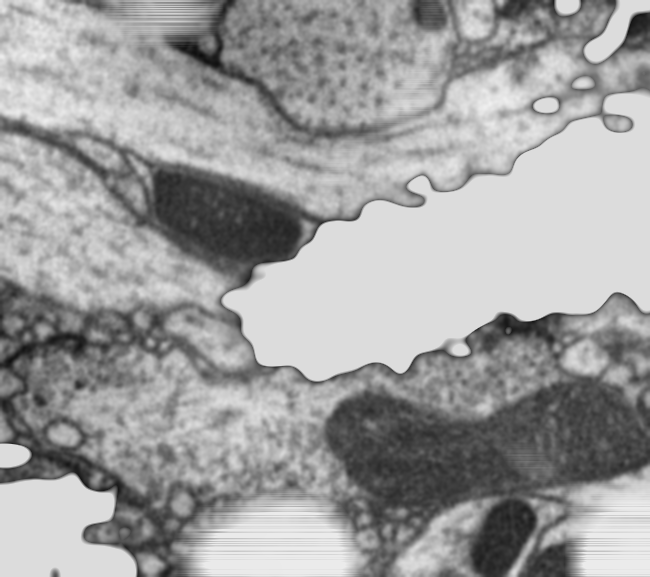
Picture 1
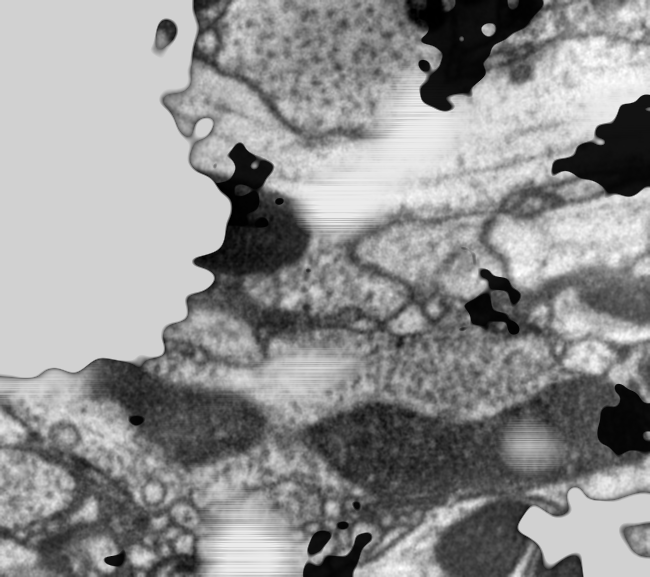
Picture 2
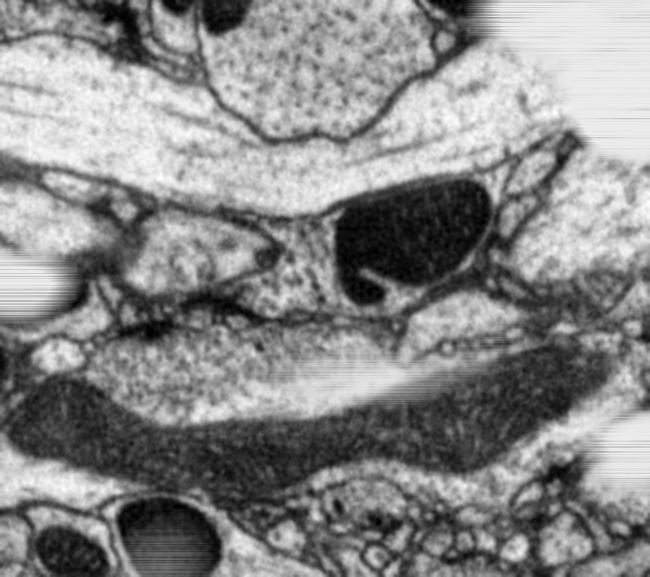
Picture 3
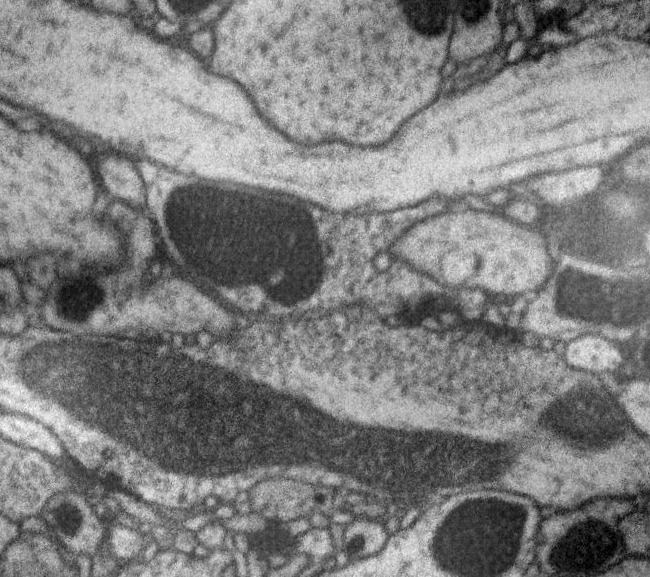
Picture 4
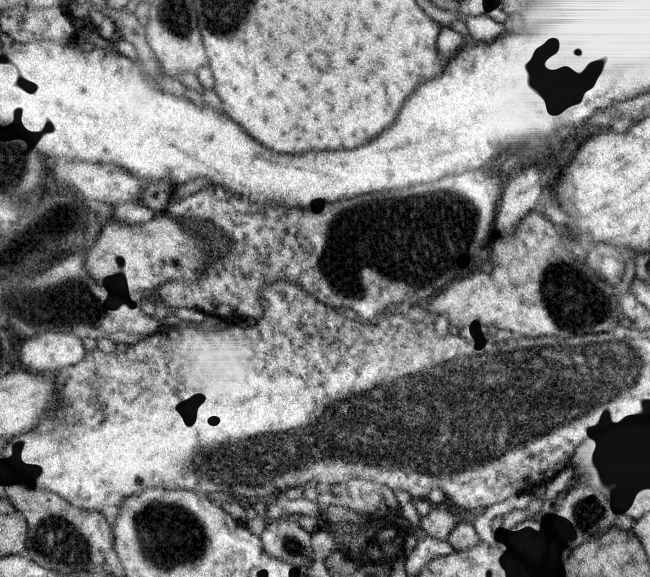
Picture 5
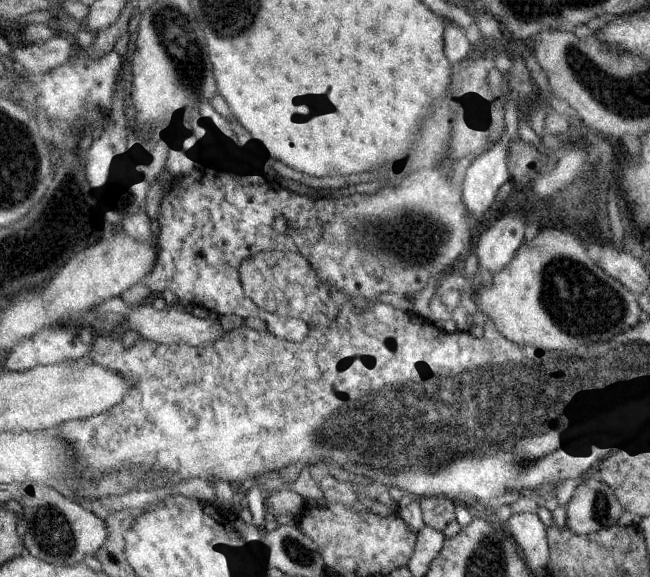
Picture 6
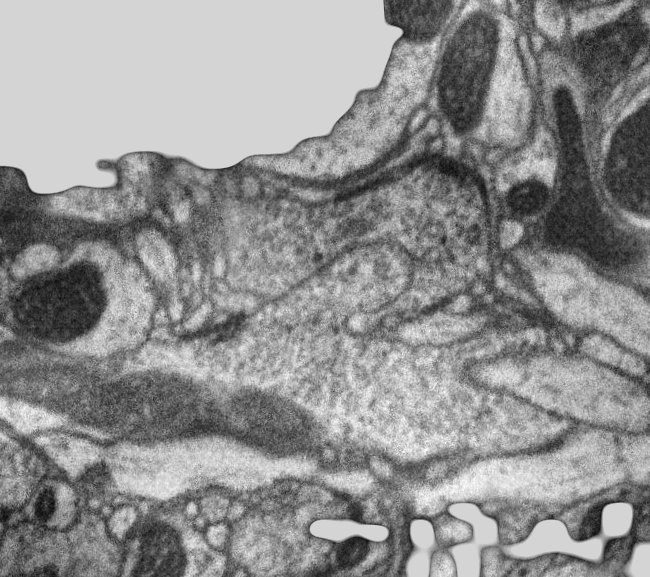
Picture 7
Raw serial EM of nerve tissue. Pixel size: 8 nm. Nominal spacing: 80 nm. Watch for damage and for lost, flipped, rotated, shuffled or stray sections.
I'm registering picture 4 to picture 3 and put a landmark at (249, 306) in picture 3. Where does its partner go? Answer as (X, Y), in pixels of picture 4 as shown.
(400, 306)

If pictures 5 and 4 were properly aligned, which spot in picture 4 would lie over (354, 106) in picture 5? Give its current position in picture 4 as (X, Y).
(295, 106)

